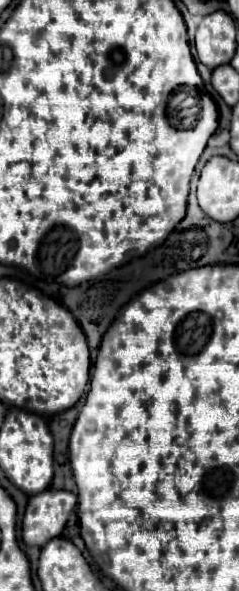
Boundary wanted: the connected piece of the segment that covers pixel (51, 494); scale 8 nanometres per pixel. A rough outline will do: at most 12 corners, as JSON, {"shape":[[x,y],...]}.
{"shape":[[45,489],[29,497],[23,541],[43,547],[65,529],[77,495]]}

